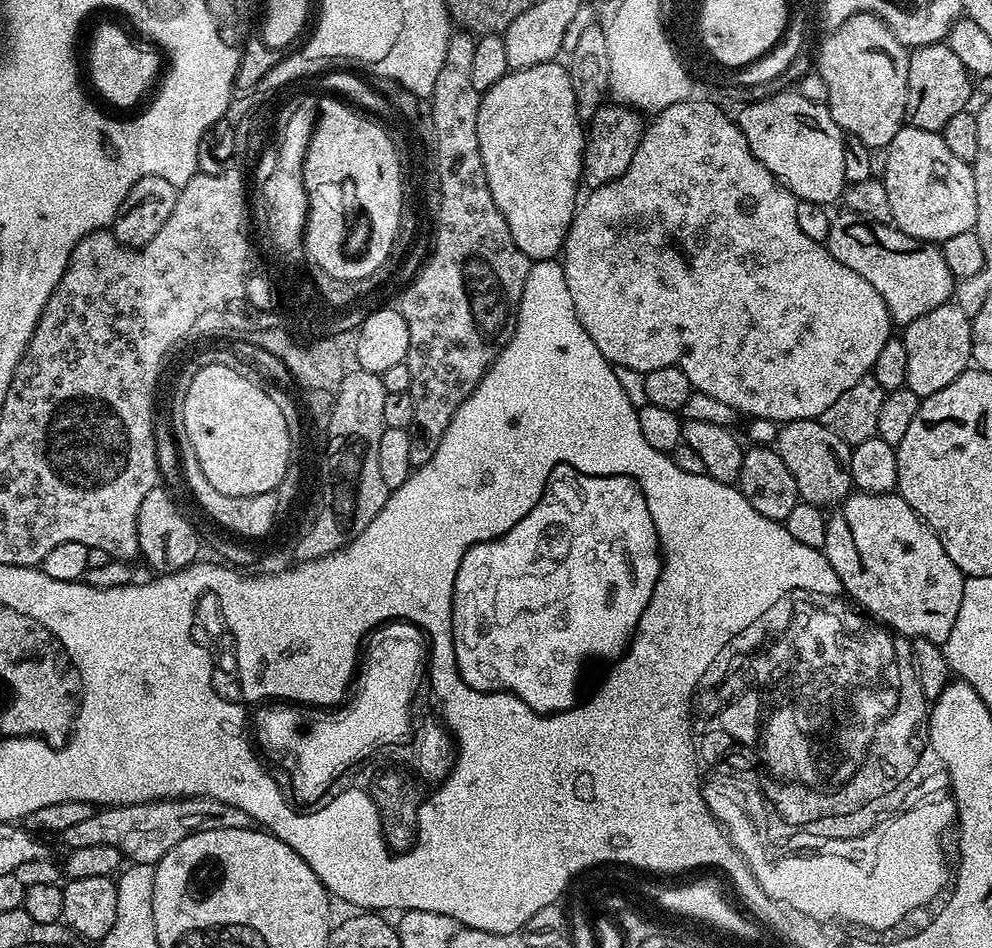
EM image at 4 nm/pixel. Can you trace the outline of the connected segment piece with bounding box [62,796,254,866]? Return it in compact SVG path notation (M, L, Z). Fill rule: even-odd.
M181 796L175 800L150 800L143 804L104 806L93 811L90 818L69 826L62 833L65 849L82 846L114 846L125 861L155 865L182 838L202 830L242 830L253 827L253 820L238 806L226 806L205 796Z

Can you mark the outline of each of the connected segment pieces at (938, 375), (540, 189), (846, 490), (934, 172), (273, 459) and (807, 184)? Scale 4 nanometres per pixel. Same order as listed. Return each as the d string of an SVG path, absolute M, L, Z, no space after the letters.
M954 302L938 306L922 314L922 318L914 318L914 322L907 324L903 332L902 339L906 346L906 387L922 398L938 394L938 390L950 386L950 382L967 372L972 364L972 321L969 316L962 314L962 310Z
M549 62L547 64L535 64L529 68L518 68L509 70L490 90L483 93L480 98L480 109L478 110L478 146L482 154L482 166L486 170L486 182L490 186L490 194L494 194L494 206L502 210L502 218L506 218L506 226L510 226L510 234L526 254L529 261L551 260L561 255L564 239L572 225L572 219L576 217L578 207L578 196L576 200L576 187L582 184L584 175L584 145L586 143L586 128L580 116L576 113L576 99L574 98L574 86L568 73L567 67L560 62Z
M819 419L789 420L781 423L774 447L782 462L786 462L786 470L794 474L796 494L803 503L828 510L843 504L844 499L853 491L850 474L853 445L838 438L838 434L820 423Z
M901 126L887 146L889 158L883 176L890 194L891 223L921 242L943 242L976 227L976 199L972 166L954 158L943 135Z
M207 365L204 369L198 370L186 393L184 422L186 434L190 434L190 446L194 448L194 453L197 454L198 463L202 466L202 474L206 474L206 479L210 481L210 486L214 486L214 490L222 490L222 494L245 496L246 494L275 492L279 483L282 482L283 476L286 474L289 462L291 462L293 436L290 434L290 430L287 429L286 418L283 417L282 410L278 408L276 401L272 397L272 392L268 390L263 392L258 385L259 383L256 380L243 377L238 370L232 370L228 366Z
M785 90L765 100L745 104L739 112L738 123L754 158L787 186L797 200L832 206L843 197L846 136L825 105L802 98L799 90Z

